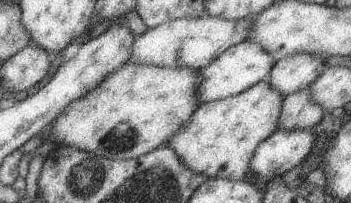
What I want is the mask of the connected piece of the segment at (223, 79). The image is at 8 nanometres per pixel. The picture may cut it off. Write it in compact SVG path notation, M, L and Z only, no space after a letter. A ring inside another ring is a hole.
M247 40L235 44L225 53L220 54L220 57L216 57L209 65L198 71L201 75L201 83L197 87L197 97L202 104L239 95L252 85L267 80L275 62L261 45Z

